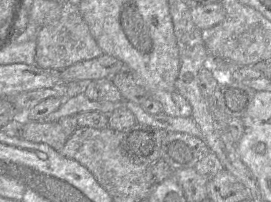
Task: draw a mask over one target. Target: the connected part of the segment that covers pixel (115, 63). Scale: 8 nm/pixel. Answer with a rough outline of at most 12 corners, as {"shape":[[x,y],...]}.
{"shape":[[102,54],[60,71],[65,83],[111,78],[130,72],[121,60]]}

